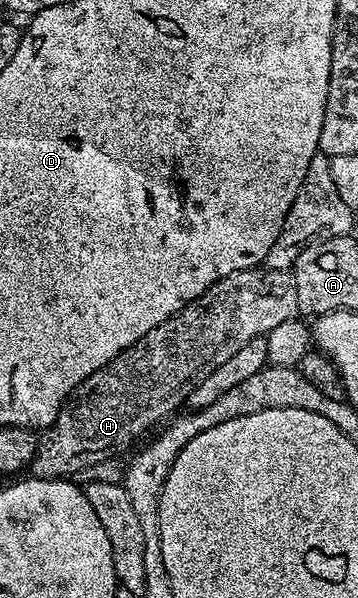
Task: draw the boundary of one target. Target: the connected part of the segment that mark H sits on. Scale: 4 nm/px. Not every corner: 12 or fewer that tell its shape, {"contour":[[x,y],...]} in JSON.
{"contour":[[262,265],[91,373],[32,478],[77,477],[168,420],[247,341],[298,318]]}

